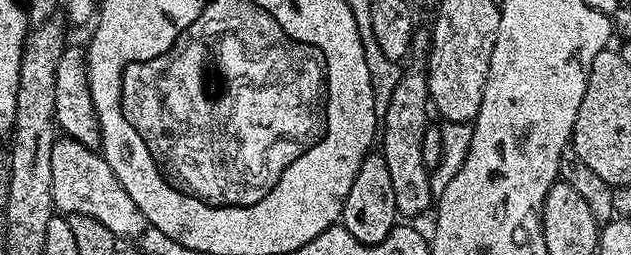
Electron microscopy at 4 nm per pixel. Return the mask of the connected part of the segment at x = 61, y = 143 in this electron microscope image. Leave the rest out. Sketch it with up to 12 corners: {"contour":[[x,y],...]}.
{"contour":[[65,135],[52,147],[59,214],[92,215],[118,239],[146,216],[101,152]]}

